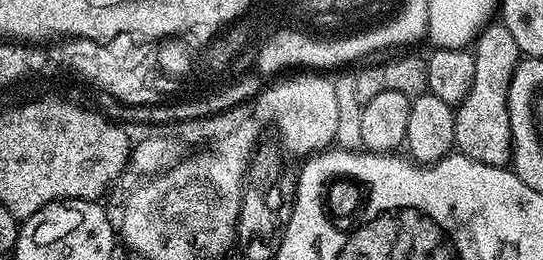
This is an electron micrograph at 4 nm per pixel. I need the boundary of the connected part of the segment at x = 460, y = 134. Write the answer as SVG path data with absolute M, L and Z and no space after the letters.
M494 20L483 27L472 43L476 74L472 88L454 112L454 144L457 153L489 166L506 166L512 158L512 128L508 120L508 84L520 61L520 51L512 32Z

